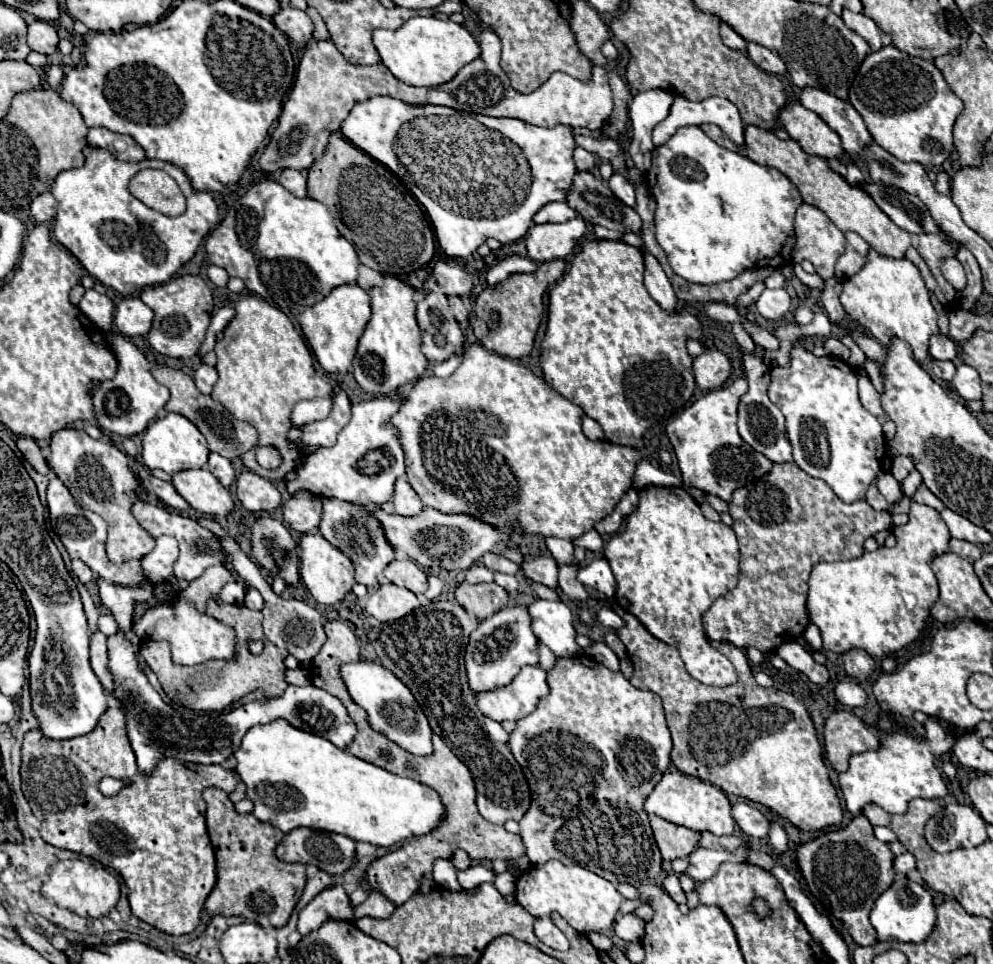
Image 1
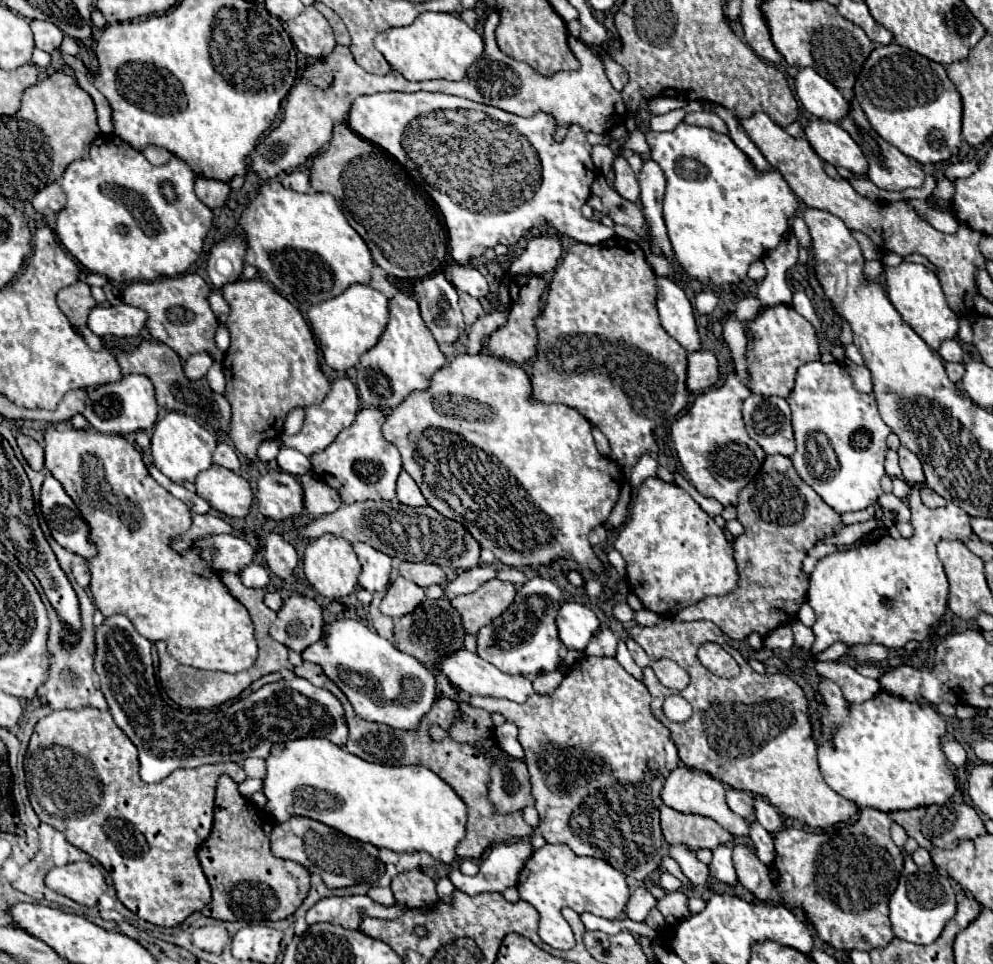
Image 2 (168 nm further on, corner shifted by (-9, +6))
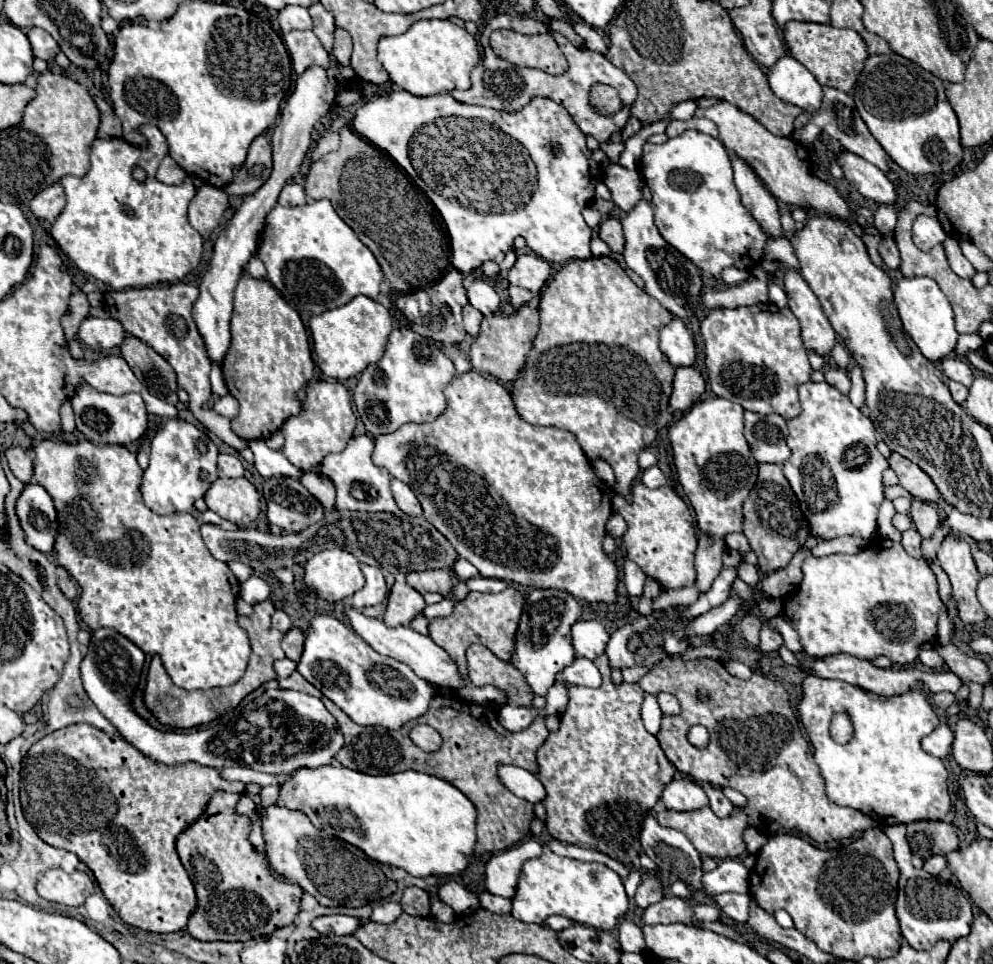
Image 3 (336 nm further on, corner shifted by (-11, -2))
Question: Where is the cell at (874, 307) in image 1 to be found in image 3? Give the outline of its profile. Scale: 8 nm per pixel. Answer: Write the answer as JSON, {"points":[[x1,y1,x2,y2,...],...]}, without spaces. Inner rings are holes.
{"points":[[903,277,895,285,895,305,899,311,899,317,903,321,903,329,911,335,915,345,921,349,921,353,929,361,941,361,949,355,953,355,955,343,959,333,955,331,955,319,953,309,939,289,939,285,929,277]]}

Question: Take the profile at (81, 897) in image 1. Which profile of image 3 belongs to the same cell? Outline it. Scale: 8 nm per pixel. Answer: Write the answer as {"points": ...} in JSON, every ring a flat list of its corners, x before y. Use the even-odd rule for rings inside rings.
{"points":[[55,867,39,877,37,893,53,903,83,905,85,899,93,893,93,881,83,871,65,873]]}

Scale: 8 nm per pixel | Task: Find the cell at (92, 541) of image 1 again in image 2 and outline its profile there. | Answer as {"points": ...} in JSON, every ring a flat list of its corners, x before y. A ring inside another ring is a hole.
{"points":[[53,475,45,477,41,511,59,545,85,559,95,559,95,555,99,555,99,549,91,543,91,527,83,523,83,515,79,515,75,501,63,491,63,485]]}

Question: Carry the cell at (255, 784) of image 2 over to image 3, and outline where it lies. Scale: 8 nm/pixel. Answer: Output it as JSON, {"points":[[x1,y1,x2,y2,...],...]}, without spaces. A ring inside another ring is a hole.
{"points":[[263,787,259,797,261,797,261,807,271,807,277,803,277,793,279,789,277,787]]}

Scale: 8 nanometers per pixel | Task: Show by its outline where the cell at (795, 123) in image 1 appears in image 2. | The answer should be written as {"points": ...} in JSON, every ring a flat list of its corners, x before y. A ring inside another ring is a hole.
{"points":[[823,119,809,121,805,127,805,139,823,161,851,169,857,175,867,173,867,159,863,151,837,123,827,123]]}

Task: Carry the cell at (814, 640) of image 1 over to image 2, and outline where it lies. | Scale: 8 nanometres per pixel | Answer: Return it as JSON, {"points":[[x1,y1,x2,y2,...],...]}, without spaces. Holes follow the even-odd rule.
{"points":[[799,619,791,623,791,629,793,629,793,633,795,633,795,645,797,645,797,647,803,647,803,649,811,649,811,645,813,645,813,641,815,641,813,631,811,631,809,627,805,627]]}

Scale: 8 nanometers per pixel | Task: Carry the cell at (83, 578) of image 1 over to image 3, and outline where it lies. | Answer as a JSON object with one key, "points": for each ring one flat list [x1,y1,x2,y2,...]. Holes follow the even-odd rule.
{"points":[[57,569,57,587,61,589,61,593,67,597,67,599,77,599,79,591,77,591,77,583,69,577,69,573,65,569]]}

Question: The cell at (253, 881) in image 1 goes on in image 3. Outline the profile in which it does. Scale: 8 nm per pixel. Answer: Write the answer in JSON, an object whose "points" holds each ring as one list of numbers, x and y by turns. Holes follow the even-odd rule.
{"points":[[215,791,201,819,197,819,197,823,191,823,175,839,177,855,183,867,189,871,189,877,193,879,193,887,197,891,197,907,187,923,187,933,197,941,249,941,253,937,269,935,285,925,291,925,295,921,295,915,299,913,301,887,291,881,279,883,269,873,265,859,249,843,249,833,253,827,251,819,239,815,235,809,239,797,241,795,237,793]]}

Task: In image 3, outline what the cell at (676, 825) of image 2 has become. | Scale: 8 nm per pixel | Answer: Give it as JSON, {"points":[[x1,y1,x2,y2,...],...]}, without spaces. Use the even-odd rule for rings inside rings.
{"points":[[665,657,659,663,655,663,639,681,637,685,645,693,673,693,679,699,681,715,679,717,663,717,661,719,661,733,657,735,659,745,667,759,687,775,693,775,695,781,711,781,711,785,723,785,733,787,735,791,741,791,747,797,747,805,735,807,733,815,723,819,718,818,710,808,703,807,690,812,676,812,669,809,661,809,657,813,657,821,663,827,677,829,687,835,687,839,693,843,693,847,701,855,709,855,713,859,735,859,739,855,747,853,743,832,747,827,755,827,763,831,765,835,771,835,777,829,797,829,809,835,817,843,833,841,833,839,849,839,853,833,867,831,869,827,883,827,877,825,873,819,863,815,861,811,845,809,835,805,825,795,825,783,821,783,821,773,817,771,817,763,813,761,813,753,809,751,809,743,805,741,799,721,789,707,789,693,783,689,781,683,753,673,751,679,743,681,727,673,721,661,717,659,695,659,695,661,683,661,677,657],[697,693,707,693,709,699,699,701],[691,725,705,725,711,733,711,745,709,749,701,751,689,745,687,731]]}

